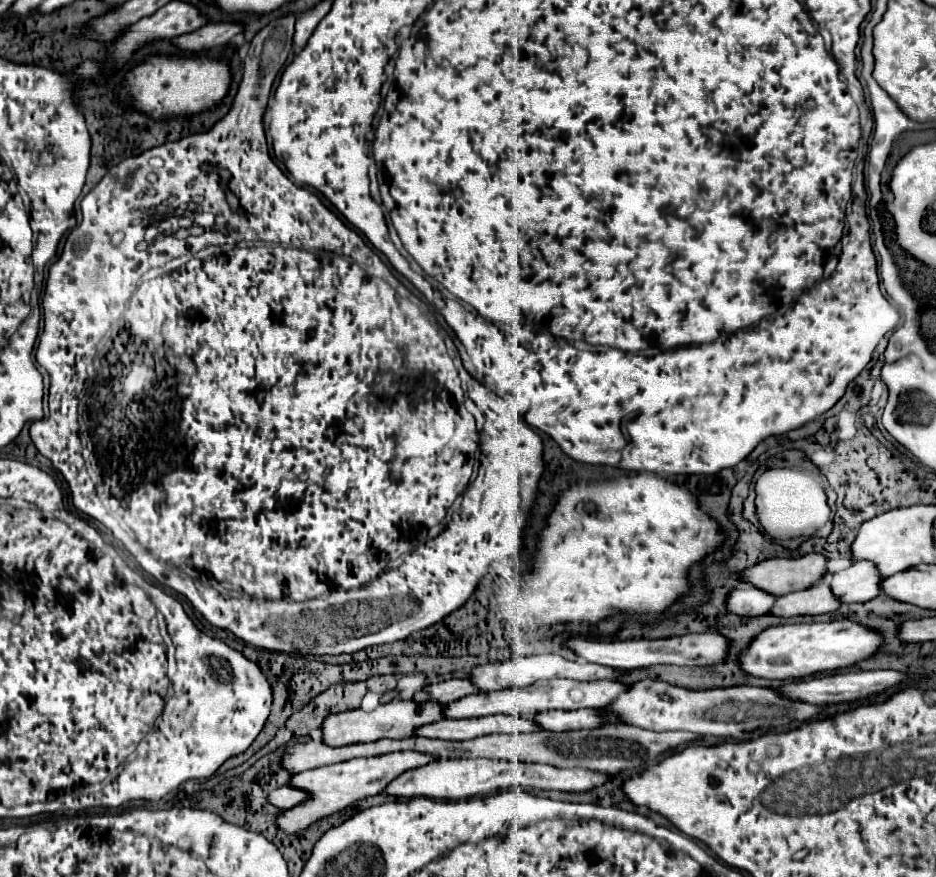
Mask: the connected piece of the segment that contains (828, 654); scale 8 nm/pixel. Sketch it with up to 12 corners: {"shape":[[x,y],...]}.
{"shape":[[853,621],[767,627],[739,655],[765,679],[801,679],[871,657]]}

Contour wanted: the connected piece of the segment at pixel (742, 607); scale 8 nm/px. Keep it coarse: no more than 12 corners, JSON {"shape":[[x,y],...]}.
{"shape":[[735,587],[725,601],[727,611],[757,617],[769,613],[773,595]]}

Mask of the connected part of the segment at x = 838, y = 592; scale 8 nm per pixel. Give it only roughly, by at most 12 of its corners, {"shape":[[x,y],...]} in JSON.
{"shape":[[867,561],[833,573],[839,603],[865,603],[881,593]]}

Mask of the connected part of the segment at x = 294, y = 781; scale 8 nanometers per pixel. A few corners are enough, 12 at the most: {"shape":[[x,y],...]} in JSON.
{"shape":[[413,751],[297,773],[301,805],[277,815],[287,835],[379,795],[405,769],[437,759]]}

